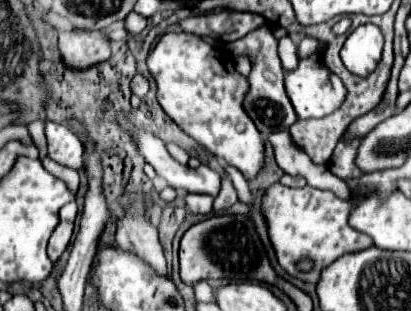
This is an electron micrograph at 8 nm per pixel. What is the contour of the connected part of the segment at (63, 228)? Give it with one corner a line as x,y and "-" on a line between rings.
60,220
60,224
54,228
50,242
48,242
48,256
50,256
52,262
58,262
58,258
62,256
66,246
70,244
72,228
74,228
74,224
68,222
68,220

